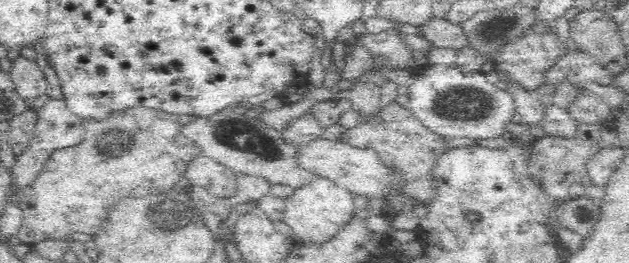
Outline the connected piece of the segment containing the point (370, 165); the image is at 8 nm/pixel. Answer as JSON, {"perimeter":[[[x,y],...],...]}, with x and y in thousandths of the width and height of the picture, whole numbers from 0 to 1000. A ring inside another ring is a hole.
{"perimeter":[[[512,517],[493,529],[490,544],[471,551],[467,601],[474,616],[474,639],[499,662],[501,673],[526,681],[531,696],[560,726],[561,741],[596,745],[607,757],[614,703],[623,688],[620,639],[607,631],[595,570],[563,559],[542,529],[518,529]]]}

